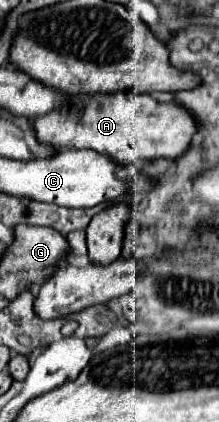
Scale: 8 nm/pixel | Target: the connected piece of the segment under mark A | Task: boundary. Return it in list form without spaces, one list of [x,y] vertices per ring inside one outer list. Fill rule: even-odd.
[[[112,93],[112,95],[80,95],[76,97],[76,105],[82,105],[80,111],[56,111],[46,117],[38,117],[34,121],[34,129],[38,133],[38,141],[48,141],[58,149],[94,149],[102,155],[112,157],[116,163],[136,163],[138,159],[178,159],[184,155],[184,149],[190,149],[194,135],[198,133],[194,115],[176,101],[158,103],[150,95],[134,95],[134,93]]]

